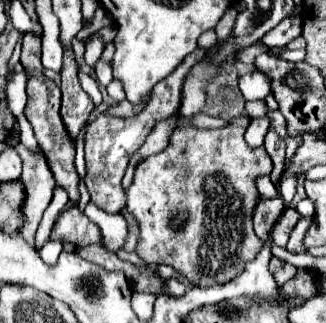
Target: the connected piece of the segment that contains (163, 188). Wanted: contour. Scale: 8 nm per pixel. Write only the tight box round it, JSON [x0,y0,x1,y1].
[127,116,273,286]

